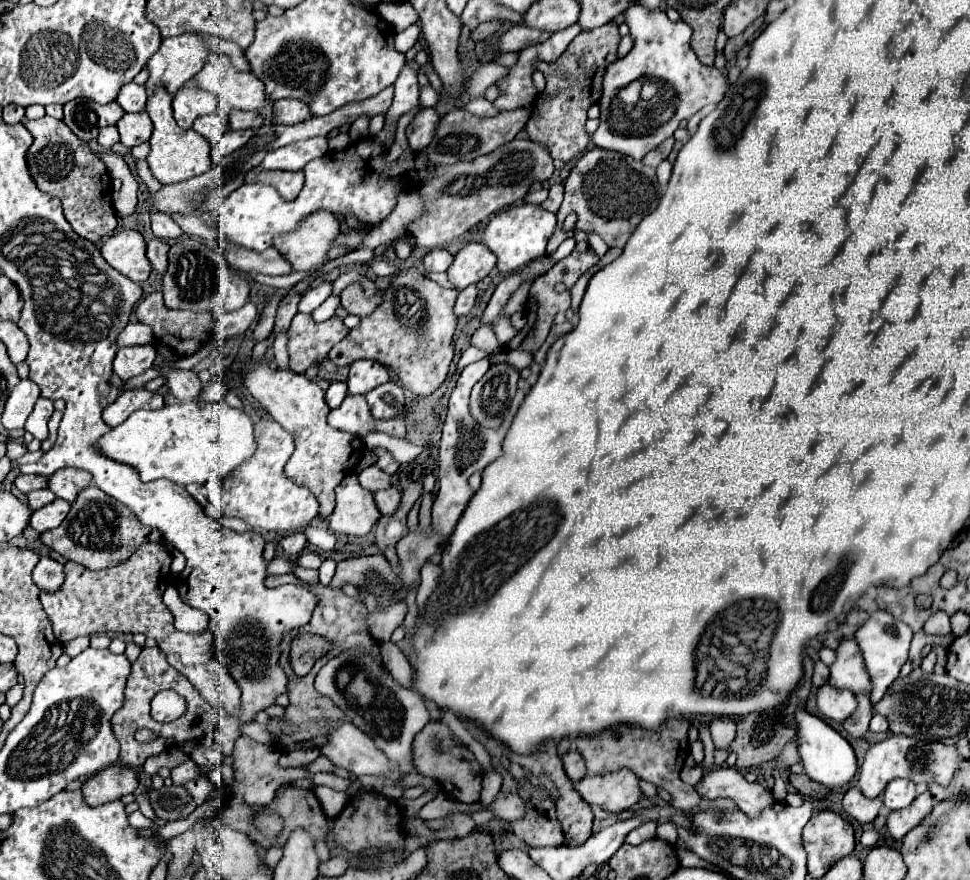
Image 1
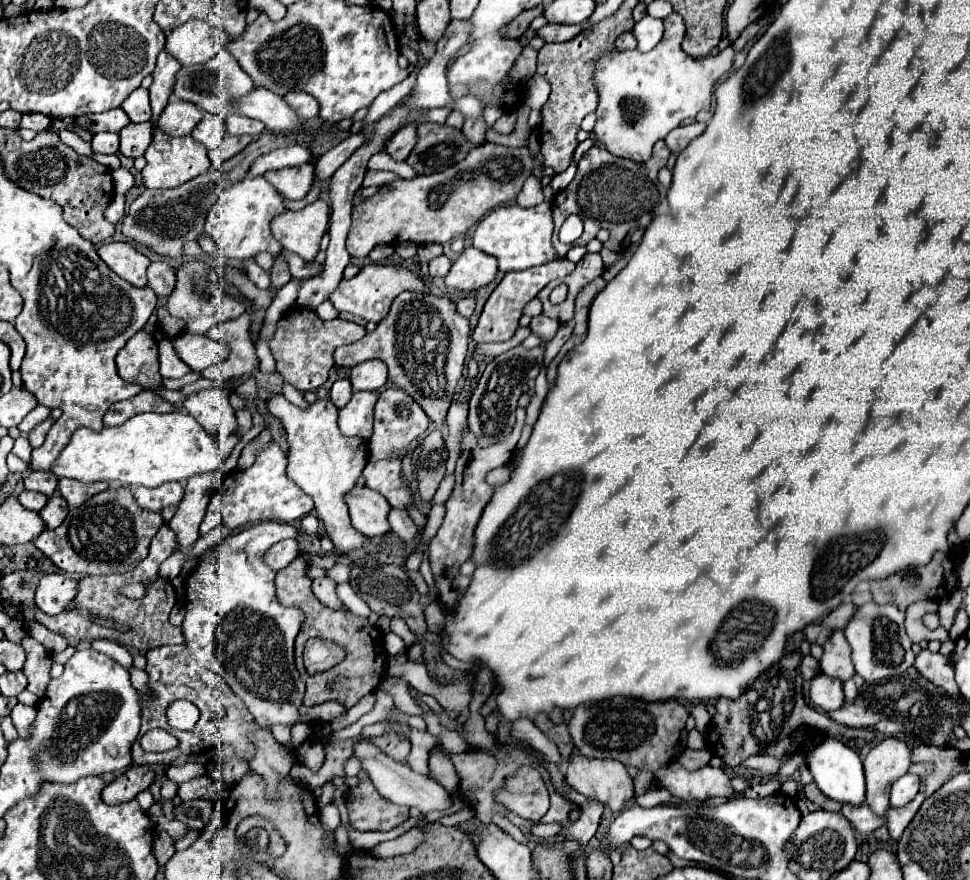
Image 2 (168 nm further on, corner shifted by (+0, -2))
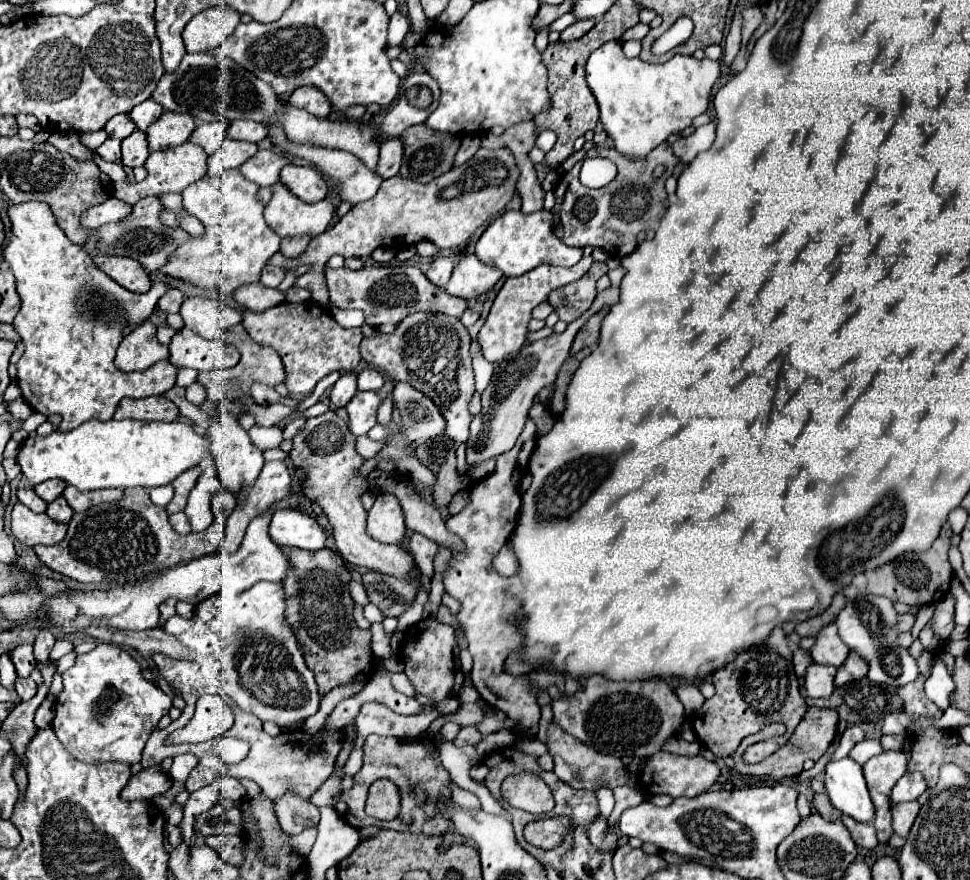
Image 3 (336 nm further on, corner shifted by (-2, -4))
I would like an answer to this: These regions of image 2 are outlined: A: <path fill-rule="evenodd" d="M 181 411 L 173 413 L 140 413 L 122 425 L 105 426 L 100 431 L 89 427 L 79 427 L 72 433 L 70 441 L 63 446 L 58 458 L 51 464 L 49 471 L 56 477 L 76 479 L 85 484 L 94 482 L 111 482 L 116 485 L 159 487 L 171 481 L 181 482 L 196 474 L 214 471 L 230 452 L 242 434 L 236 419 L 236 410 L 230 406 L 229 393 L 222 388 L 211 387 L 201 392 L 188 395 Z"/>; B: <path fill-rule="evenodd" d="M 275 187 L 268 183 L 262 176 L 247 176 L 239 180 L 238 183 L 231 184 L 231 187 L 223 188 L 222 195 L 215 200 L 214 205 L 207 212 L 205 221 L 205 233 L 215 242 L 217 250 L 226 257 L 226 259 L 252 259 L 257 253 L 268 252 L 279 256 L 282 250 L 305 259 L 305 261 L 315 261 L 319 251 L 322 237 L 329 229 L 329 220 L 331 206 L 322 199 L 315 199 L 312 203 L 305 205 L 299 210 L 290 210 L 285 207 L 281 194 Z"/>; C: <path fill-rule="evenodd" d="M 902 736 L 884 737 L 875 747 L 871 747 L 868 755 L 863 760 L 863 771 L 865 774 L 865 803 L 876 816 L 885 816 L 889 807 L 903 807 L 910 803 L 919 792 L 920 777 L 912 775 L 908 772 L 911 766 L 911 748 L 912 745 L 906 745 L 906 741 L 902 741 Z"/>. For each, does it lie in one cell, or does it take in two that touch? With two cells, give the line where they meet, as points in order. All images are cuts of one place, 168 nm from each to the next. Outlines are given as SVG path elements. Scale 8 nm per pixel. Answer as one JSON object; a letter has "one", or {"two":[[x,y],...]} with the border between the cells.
{"A":{"two":[[183,410],[216,439],[224,441],[232,434],[236,434],[239,437]]},"B":{"two":[[287,210],[281,212],[269,224],[271,234],[283,249]]},"C":{"two":[[907,772],[902,774],[890,786],[888,790],[889,806]]}}

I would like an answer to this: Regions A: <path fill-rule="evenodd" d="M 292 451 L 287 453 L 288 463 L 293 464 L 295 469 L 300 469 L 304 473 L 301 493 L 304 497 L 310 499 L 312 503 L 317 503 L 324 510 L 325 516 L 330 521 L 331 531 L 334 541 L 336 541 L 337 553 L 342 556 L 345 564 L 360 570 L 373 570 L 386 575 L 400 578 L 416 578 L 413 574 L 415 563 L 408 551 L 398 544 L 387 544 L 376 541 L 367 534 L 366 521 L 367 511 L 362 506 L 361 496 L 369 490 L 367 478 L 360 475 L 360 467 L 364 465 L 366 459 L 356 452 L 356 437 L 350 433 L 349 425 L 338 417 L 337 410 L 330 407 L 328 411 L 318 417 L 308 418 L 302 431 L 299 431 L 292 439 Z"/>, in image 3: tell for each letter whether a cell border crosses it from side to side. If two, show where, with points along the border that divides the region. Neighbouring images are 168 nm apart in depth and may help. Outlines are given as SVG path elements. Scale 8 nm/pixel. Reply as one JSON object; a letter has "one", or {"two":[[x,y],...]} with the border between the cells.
{"A":"one"}

